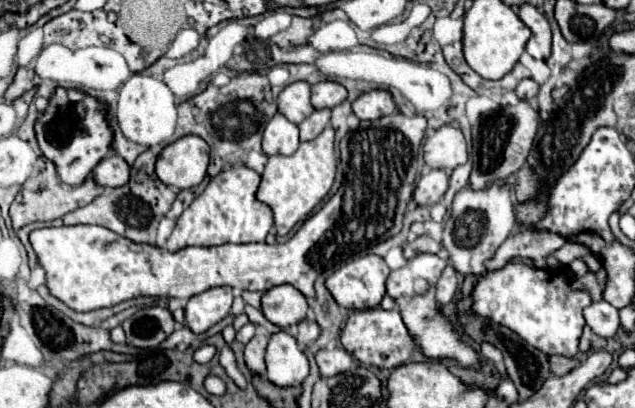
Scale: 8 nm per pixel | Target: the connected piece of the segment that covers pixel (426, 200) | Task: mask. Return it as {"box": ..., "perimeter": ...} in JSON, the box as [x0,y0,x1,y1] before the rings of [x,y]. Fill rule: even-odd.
{"box":[414,170,448,206],"perimeter":[[[430,170],[418,180],[414,190],[414,200],[418,206],[424,204],[432,206],[442,200],[446,190],[448,190],[448,174],[444,170]]]}

